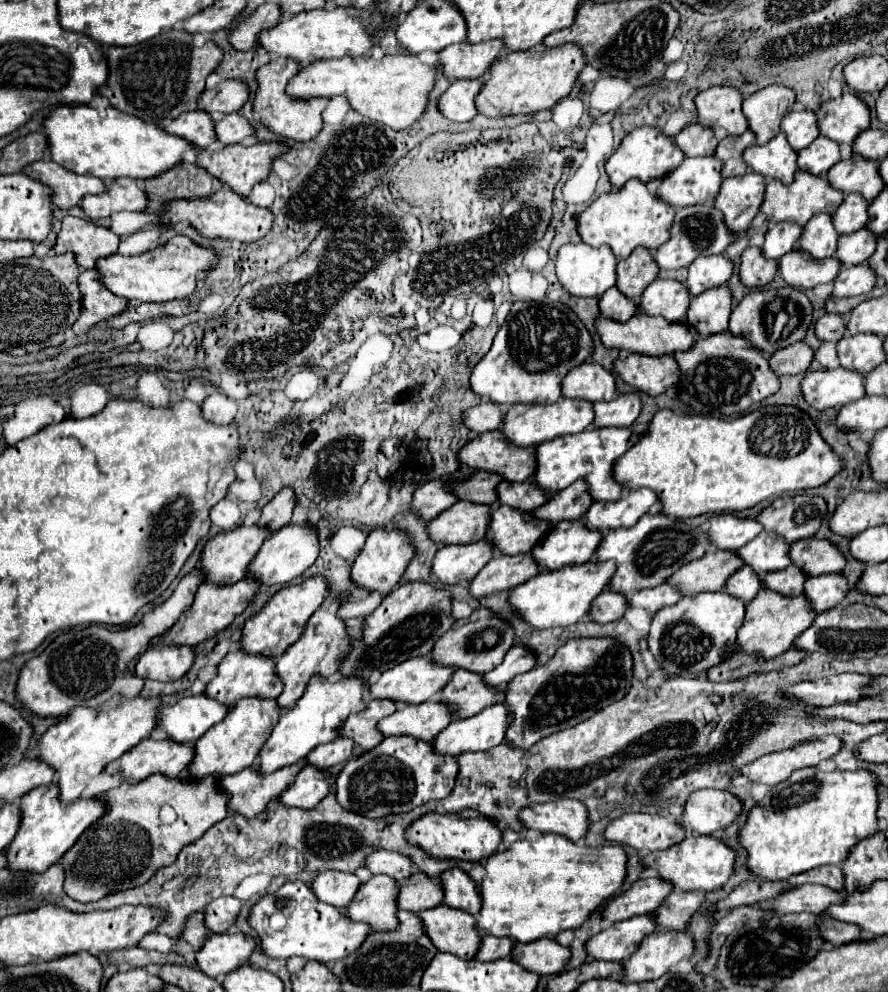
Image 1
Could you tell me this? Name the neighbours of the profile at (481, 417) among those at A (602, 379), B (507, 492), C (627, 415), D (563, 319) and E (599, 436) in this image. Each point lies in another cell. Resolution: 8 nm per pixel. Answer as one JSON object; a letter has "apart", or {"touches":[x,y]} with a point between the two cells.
{"A":"apart","B":"apart","C":"apart","D":{"touches":[491,402]},"E":"apart"}

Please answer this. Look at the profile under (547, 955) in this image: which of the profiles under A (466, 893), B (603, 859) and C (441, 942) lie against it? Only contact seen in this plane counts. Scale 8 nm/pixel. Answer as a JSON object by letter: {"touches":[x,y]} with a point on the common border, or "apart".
{"A":"apart","B":{"touches":[535,939]},"C":"apart"}

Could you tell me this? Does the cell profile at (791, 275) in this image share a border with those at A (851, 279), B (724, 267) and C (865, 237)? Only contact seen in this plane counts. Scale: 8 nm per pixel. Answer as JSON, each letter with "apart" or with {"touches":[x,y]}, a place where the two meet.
{"A":{"touches":[836,274]},"B":"apart","C":{"touches":[837,261]}}

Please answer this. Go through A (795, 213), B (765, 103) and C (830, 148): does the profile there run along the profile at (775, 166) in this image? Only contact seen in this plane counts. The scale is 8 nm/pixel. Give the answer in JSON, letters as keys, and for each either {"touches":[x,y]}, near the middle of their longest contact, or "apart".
{"A":{"touches":[782,182]},"B":{"touches":[767,141]},"C":{"touches":[796,162]}}

